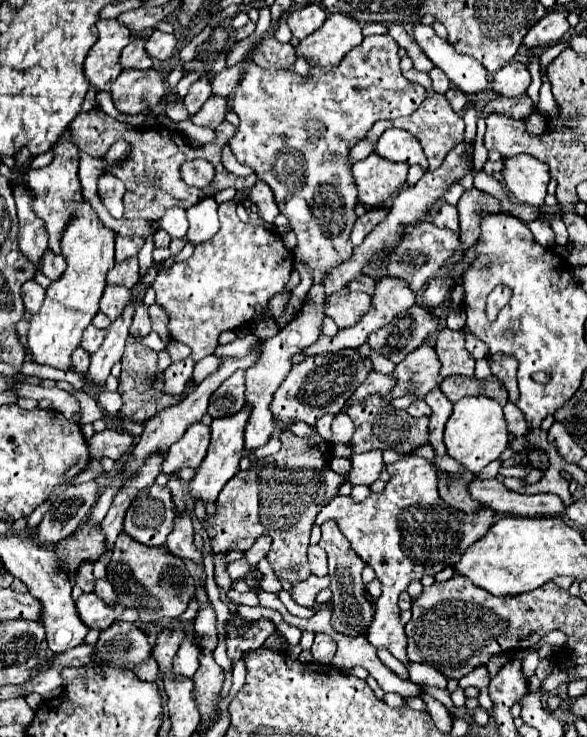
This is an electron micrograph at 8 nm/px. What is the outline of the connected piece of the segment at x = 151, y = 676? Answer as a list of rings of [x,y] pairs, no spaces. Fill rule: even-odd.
[[[149,656],[145,662],[135,664],[131,670],[133,670],[133,674],[135,674],[137,678],[141,678],[141,680],[151,680],[151,682],[155,682],[155,680],[157,680],[157,674],[159,674],[157,662],[155,662],[151,656]]]

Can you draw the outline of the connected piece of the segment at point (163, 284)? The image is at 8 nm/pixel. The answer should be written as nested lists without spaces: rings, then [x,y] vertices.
[[[235,202],[221,204],[219,218],[221,230],[209,242],[195,246],[191,258],[161,270],[153,282],[155,304],[169,316],[169,336],[187,344],[195,362],[213,354],[223,330],[261,320],[269,298],[287,286],[293,270],[293,254],[283,246],[281,236],[241,222],[235,214]]]

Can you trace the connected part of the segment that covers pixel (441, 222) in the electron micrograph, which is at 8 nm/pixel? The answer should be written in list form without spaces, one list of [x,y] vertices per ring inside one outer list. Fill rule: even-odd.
[[[443,204],[441,212],[431,218],[431,222],[439,228],[449,228],[449,230],[455,230],[459,232],[459,216],[457,216],[457,208],[451,206],[451,204]]]

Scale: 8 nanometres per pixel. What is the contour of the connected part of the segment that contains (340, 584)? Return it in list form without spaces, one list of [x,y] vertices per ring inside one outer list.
[[[325,522],[321,526],[321,542],[319,546],[327,552],[329,558],[329,578],[331,578],[331,592],[333,592],[333,616],[331,616],[331,626],[335,632],[345,634],[345,636],[363,636],[363,630],[371,624],[371,618],[375,616],[375,606],[367,602],[367,590],[361,580],[361,570],[365,562],[355,554],[351,544],[345,540],[345,536],[339,532],[335,522]]]

